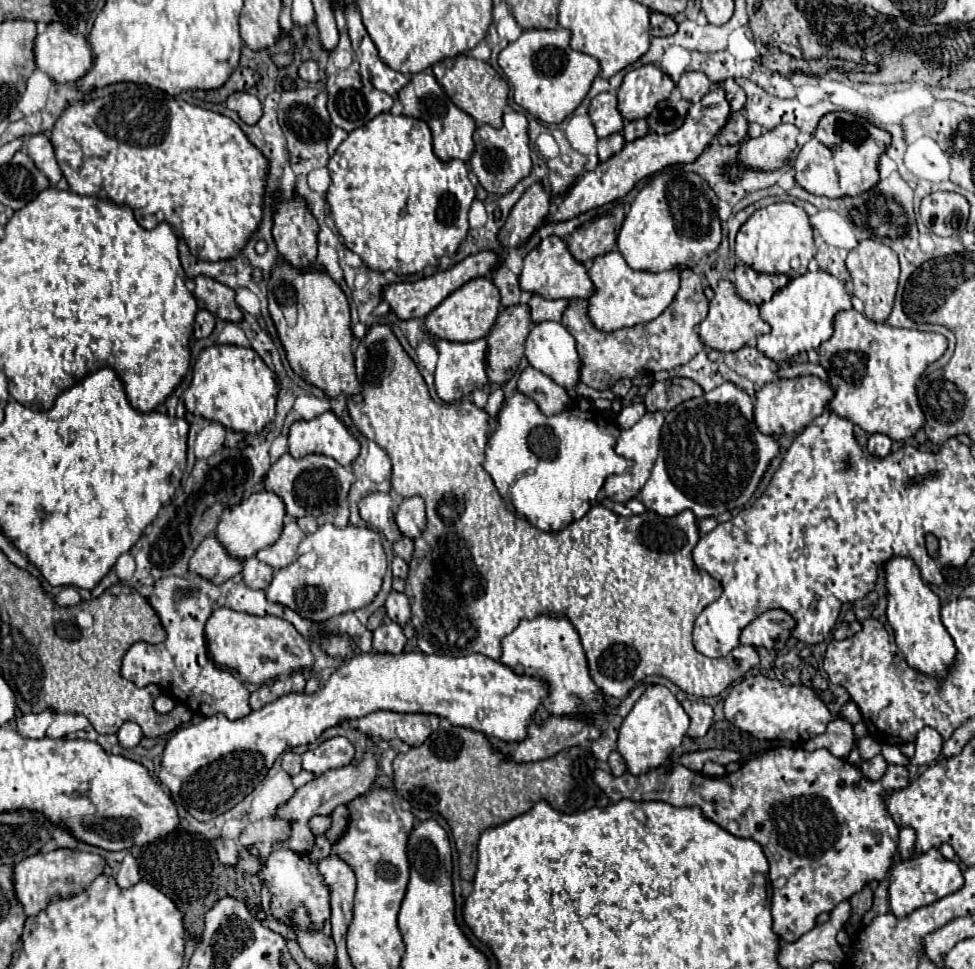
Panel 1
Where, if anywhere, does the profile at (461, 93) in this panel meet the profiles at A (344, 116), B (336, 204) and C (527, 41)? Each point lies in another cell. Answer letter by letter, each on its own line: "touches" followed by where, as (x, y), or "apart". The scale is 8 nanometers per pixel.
A: apart
B: apart
C: touches (506, 79)

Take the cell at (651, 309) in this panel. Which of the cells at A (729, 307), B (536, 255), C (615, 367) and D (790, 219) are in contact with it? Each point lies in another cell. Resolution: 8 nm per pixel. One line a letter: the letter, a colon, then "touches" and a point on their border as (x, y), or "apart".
A: apart
B: touches (590, 281)
C: touches (637, 323)
D: apart

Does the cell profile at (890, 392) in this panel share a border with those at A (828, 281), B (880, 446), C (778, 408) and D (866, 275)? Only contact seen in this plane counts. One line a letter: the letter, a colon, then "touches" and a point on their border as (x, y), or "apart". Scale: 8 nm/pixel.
A: touches (832, 327)
B: touches (882, 433)
C: touches (833, 393)
D: touches (872, 320)

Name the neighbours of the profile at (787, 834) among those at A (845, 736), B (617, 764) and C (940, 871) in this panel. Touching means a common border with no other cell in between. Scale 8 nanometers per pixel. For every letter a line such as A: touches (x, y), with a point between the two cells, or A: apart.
A: touches (826, 749)
B: touches (612, 773)
C: touches (896, 851)

